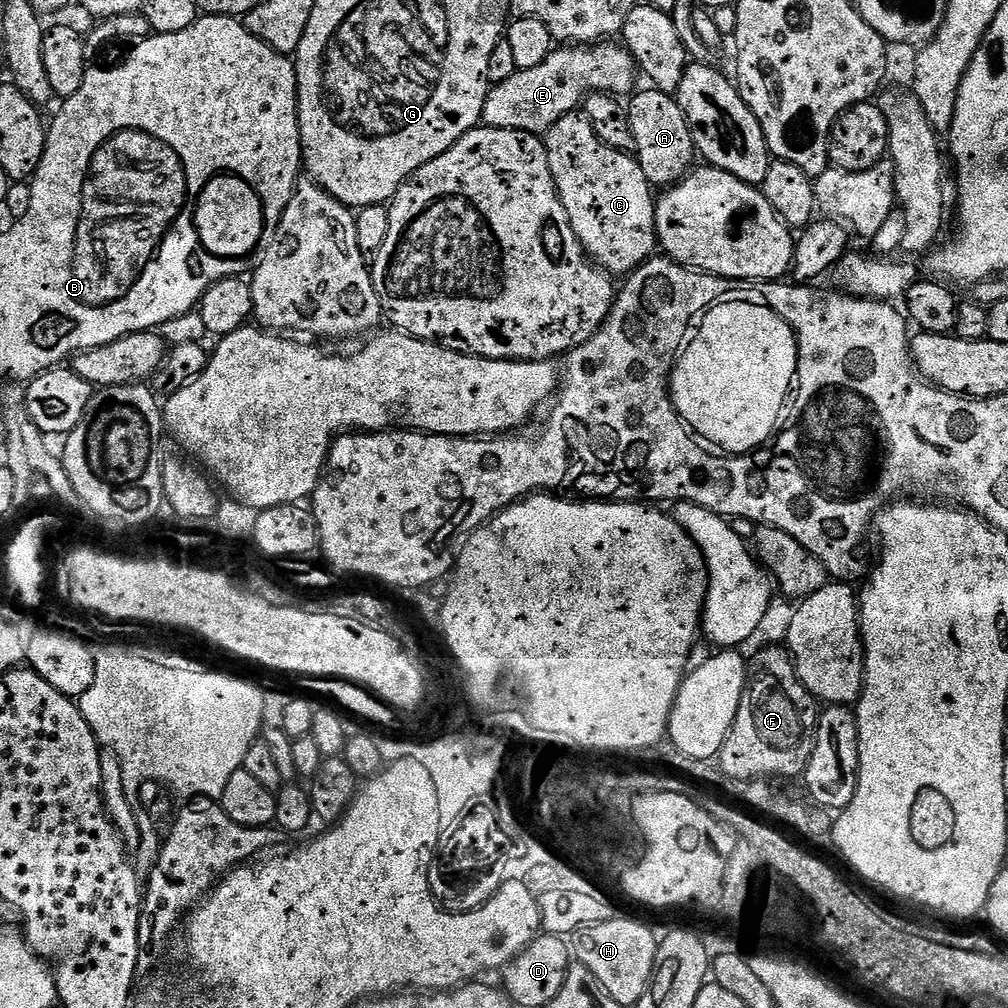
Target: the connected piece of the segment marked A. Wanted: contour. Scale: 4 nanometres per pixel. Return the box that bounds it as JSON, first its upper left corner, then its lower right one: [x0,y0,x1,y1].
[627,91,698,186]

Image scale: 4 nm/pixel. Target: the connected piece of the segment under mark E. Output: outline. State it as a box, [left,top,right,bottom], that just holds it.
[483,42,638,133]

